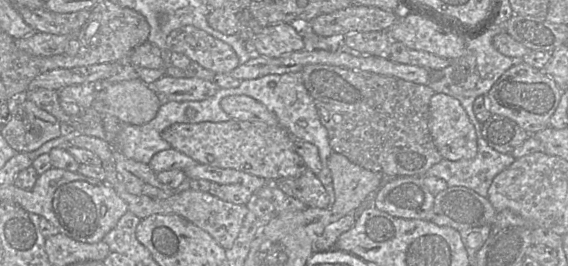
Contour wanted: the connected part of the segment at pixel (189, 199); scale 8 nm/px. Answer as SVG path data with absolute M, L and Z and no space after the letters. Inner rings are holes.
M121 179L112 187L117 195L126 202L128 209L138 218L144 219L154 214L178 215L207 232L225 250L233 246L248 212L246 205L224 201L209 192L195 191L185 186L166 199L153 199L146 195L131 194Z

